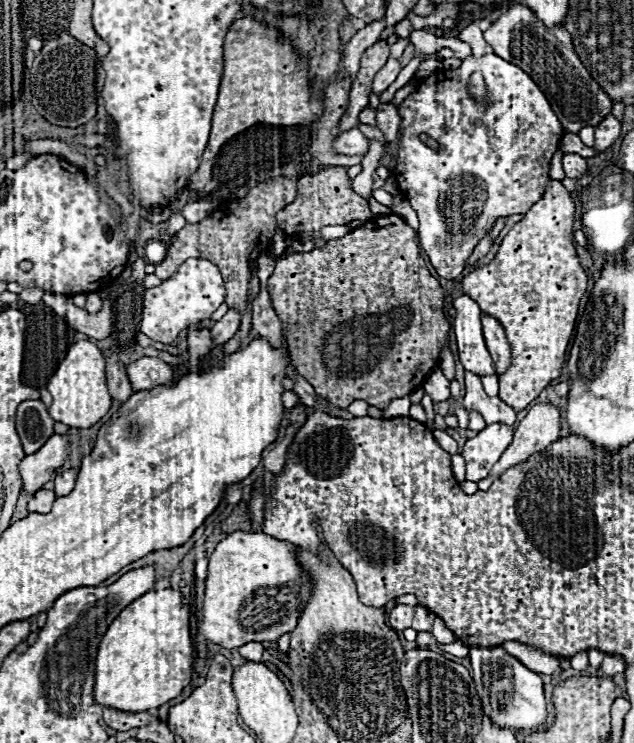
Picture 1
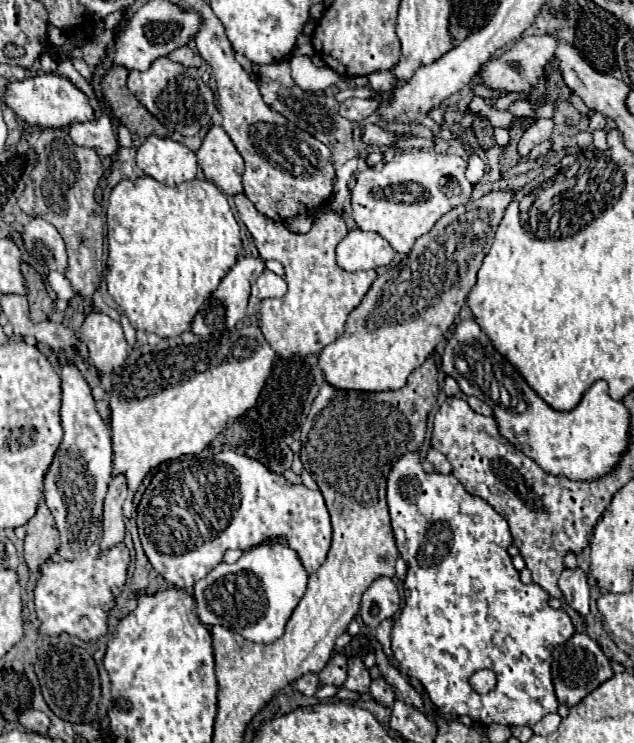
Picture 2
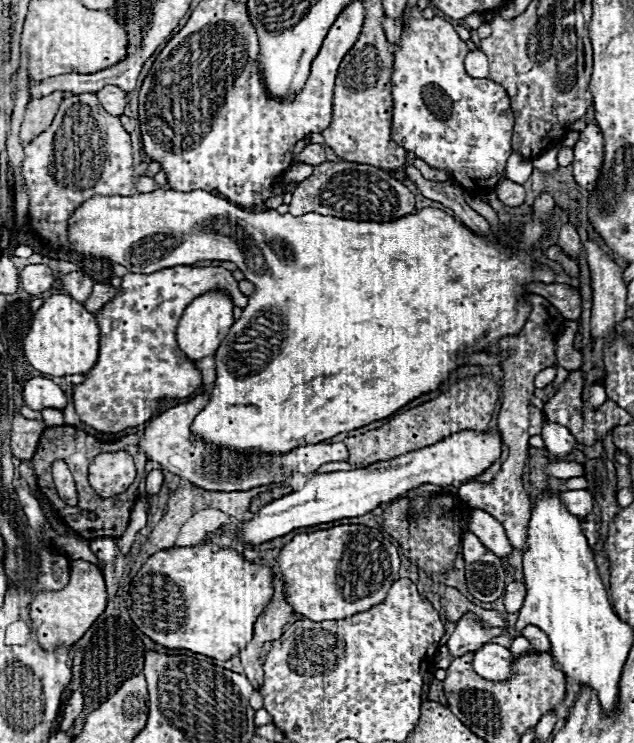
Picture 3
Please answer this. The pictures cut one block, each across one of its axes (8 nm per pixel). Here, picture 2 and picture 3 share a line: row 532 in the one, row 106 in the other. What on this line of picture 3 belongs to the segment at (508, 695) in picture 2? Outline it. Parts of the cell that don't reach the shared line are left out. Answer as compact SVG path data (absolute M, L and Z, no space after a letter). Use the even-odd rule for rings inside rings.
M418 8L408 14L410 28L400 38L400 46L394 46L394 72L392 72L392 94L394 94L394 122L392 138L408 152L422 158L428 166L444 170L452 180L462 184L466 190L482 192L496 188L504 178L504 166L512 154L510 138L514 116L510 110L510 98L506 90L492 80L472 78L464 68L464 56L470 52L466 42L460 40L454 26L438 16L426 20Z

